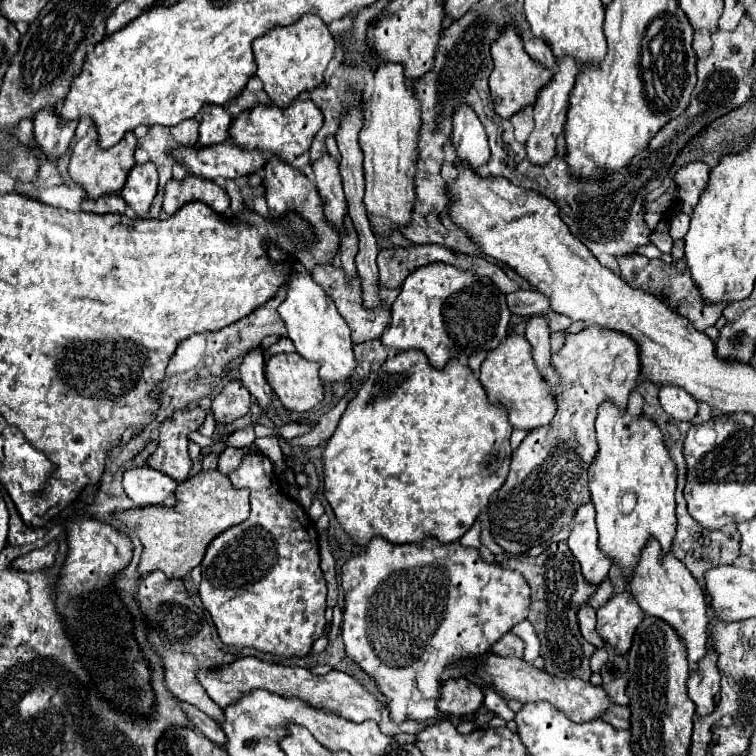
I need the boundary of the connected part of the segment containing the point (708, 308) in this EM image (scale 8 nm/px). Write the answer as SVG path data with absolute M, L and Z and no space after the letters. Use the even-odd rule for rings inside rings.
M633 254L633 256L623 256L619 262L619 276L637 290L645 290L649 294L653 294L655 298L659 298L663 304L667 304L671 310L675 310L679 316L687 318L699 332L703 332L705 328L713 326L719 316L721 316L721 308L713 308L713 304L701 304L701 300L697 300L697 288L693 288L693 282L689 280L689 272L685 272L685 262L679 260L675 264L665 264L661 260L649 260L641 254Z

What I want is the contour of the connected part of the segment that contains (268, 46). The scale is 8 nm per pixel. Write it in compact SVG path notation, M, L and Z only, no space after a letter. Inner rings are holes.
M303 14L291 26L277 26L269 30L265 36L253 42L255 62L257 62L257 76L263 82L263 90L271 98L271 102L285 110L301 92L313 90L323 82L325 70L333 58L335 40L329 34L327 26L321 18L313 14Z

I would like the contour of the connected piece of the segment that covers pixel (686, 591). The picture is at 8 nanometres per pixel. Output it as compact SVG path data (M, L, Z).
M649 540L649 544L645 546L645 550L639 558L639 566L635 568L635 576L629 584L629 590L631 590L633 598L637 600L639 608L647 616L665 620L677 632L677 636L683 640L683 644L687 648L689 668L693 672L697 672L699 660L707 654L709 618L707 618L705 592L697 584L697 580L691 576L691 572L685 568L685 564L681 564L675 556L669 554L669 556L663 556L663 560L659 560L659 556L661 556L661 548L659 548L657 540Z

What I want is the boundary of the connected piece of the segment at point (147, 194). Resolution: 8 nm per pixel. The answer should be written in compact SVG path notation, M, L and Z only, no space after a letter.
M153 162L137 164L129 172L129 178L121 190L123 200L135 212L137 216L145 218L149 212L149 206L157 194L157 168Z

